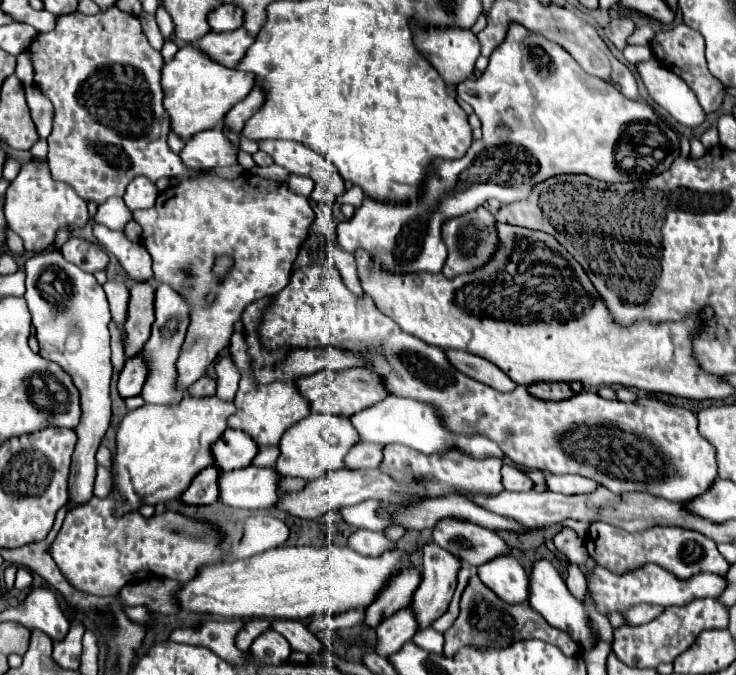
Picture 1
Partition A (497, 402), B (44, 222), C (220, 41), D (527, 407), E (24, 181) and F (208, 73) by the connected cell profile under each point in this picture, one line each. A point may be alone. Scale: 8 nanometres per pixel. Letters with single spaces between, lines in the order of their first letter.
A D
B E
C
F

